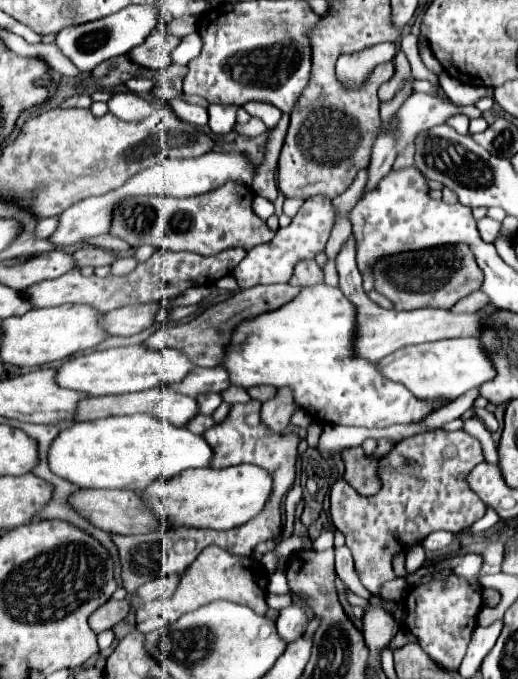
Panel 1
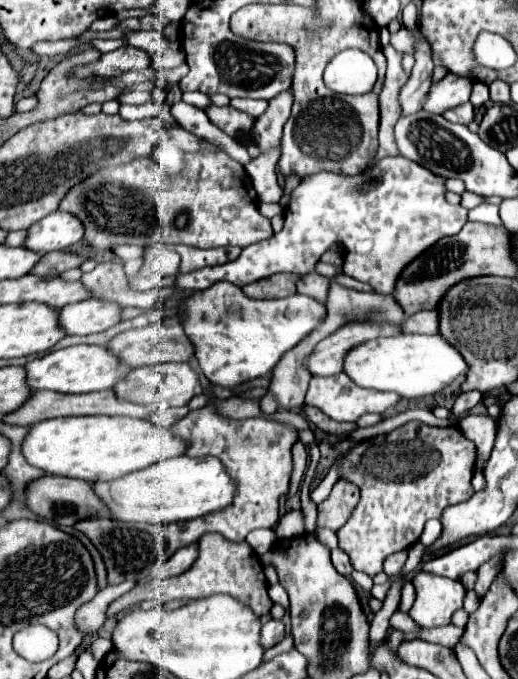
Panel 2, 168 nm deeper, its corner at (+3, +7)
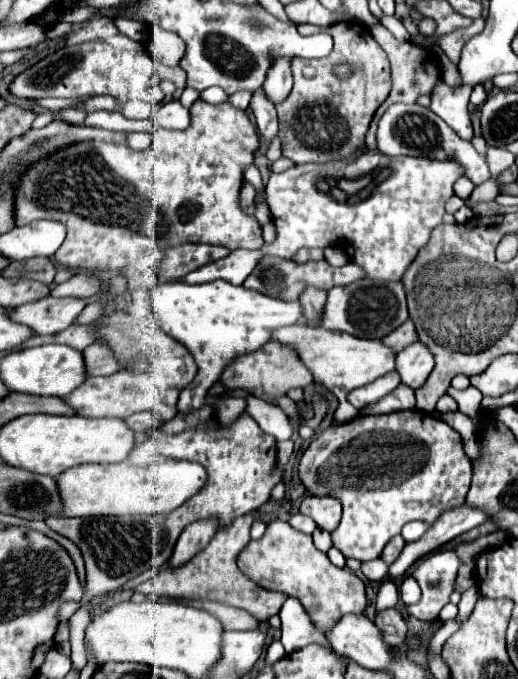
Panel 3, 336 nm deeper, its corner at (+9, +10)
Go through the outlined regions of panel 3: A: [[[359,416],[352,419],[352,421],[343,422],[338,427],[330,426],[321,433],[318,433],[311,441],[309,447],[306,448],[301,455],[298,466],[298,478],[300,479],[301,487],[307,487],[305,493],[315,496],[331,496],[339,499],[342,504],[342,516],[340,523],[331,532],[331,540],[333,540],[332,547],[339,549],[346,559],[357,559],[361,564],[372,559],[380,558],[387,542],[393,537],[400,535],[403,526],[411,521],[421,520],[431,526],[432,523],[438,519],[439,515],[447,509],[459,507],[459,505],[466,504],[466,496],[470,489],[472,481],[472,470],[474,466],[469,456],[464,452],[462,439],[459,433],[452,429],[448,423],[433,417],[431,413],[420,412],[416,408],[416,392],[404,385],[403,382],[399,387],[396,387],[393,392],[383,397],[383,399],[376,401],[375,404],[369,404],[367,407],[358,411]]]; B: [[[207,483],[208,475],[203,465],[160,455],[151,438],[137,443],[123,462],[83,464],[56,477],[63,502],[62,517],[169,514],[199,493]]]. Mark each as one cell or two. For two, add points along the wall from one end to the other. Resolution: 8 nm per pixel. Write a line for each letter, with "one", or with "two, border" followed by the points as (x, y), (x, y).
A: two, border (415, 408), (396, 410), (386, 414), (359, 415)
B: one

